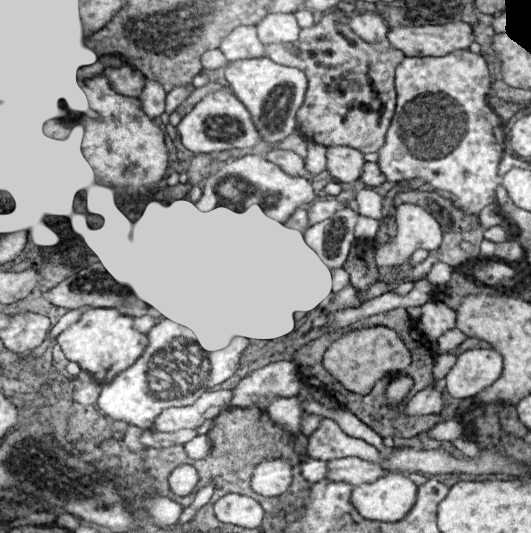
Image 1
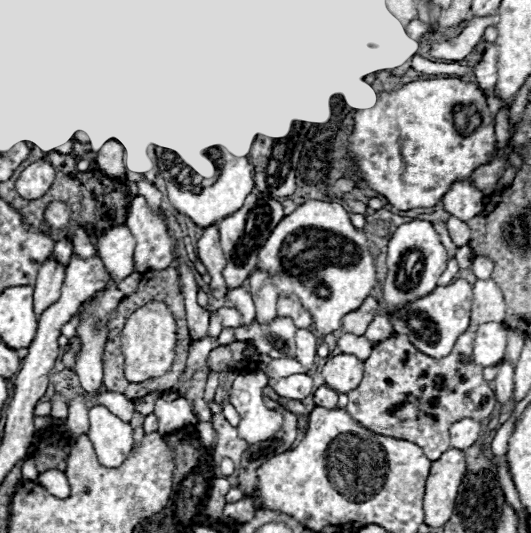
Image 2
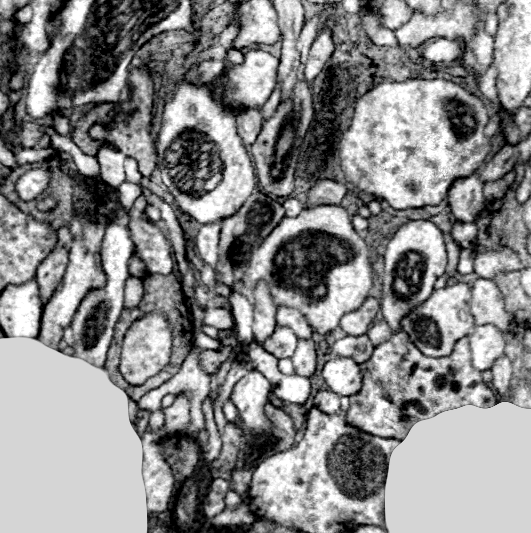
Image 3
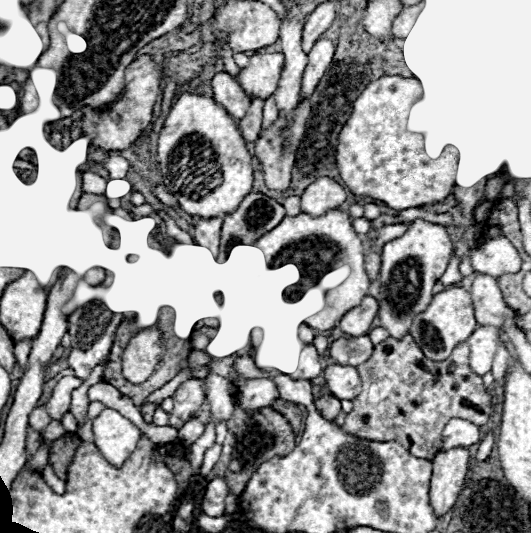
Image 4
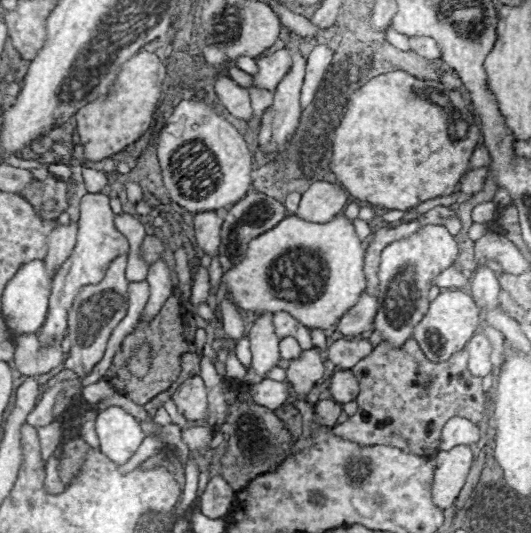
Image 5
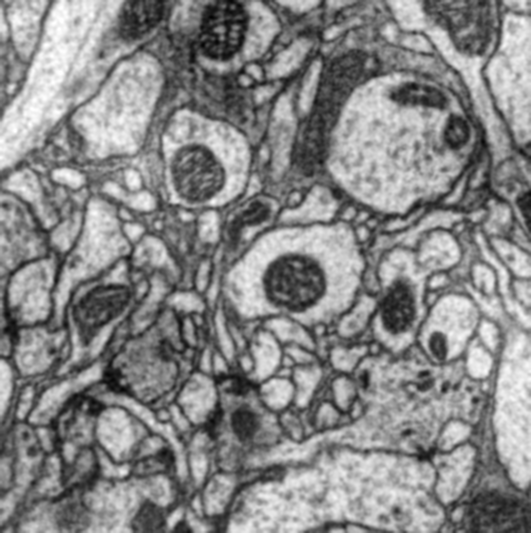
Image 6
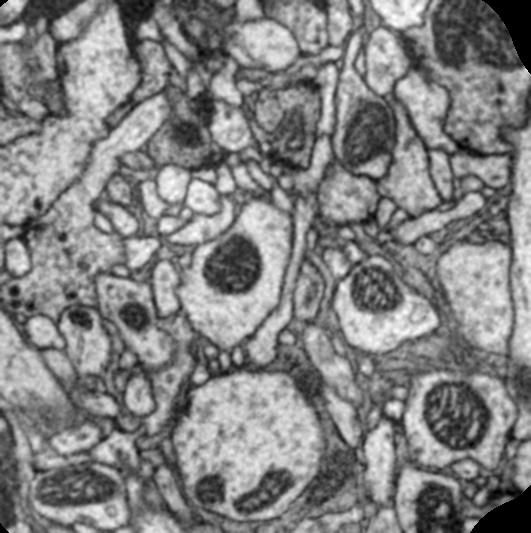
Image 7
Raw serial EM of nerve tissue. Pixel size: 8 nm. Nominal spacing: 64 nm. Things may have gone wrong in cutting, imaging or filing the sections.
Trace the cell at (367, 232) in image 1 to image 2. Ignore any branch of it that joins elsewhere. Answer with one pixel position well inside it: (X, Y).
(284, 367)

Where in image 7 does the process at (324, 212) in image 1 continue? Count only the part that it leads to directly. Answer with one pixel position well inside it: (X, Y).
(155, 207)

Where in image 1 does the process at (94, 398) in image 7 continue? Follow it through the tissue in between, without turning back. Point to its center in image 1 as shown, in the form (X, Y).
(244, 41)

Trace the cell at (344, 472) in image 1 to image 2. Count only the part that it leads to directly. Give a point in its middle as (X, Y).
(51, 275)

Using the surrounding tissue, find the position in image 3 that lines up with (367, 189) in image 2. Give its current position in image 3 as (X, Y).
(367, 189)

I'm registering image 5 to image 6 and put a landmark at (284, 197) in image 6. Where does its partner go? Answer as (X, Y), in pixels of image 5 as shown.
(284, 197)

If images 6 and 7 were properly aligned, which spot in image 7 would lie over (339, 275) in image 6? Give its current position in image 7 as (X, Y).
(204, 308)

